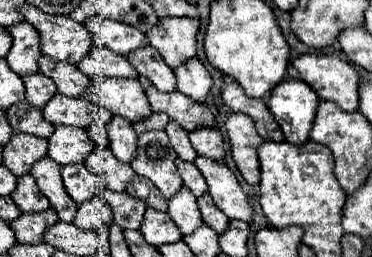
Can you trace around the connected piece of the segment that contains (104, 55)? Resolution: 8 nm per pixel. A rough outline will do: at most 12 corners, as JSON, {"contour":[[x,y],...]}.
{"contour":[[94,46],[78,66],[86,76],[136,78],[126,56]]}

